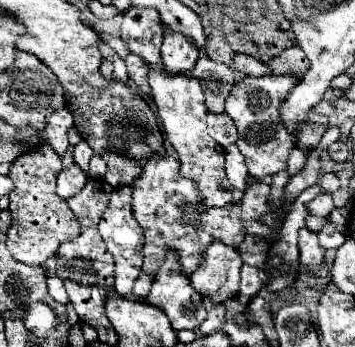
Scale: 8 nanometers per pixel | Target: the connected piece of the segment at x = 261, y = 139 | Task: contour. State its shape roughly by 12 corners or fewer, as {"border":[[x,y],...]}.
{"border":[[294,72],[246,76],[226,98],[248,172],[286,170],[296,136],[280,106]]}

